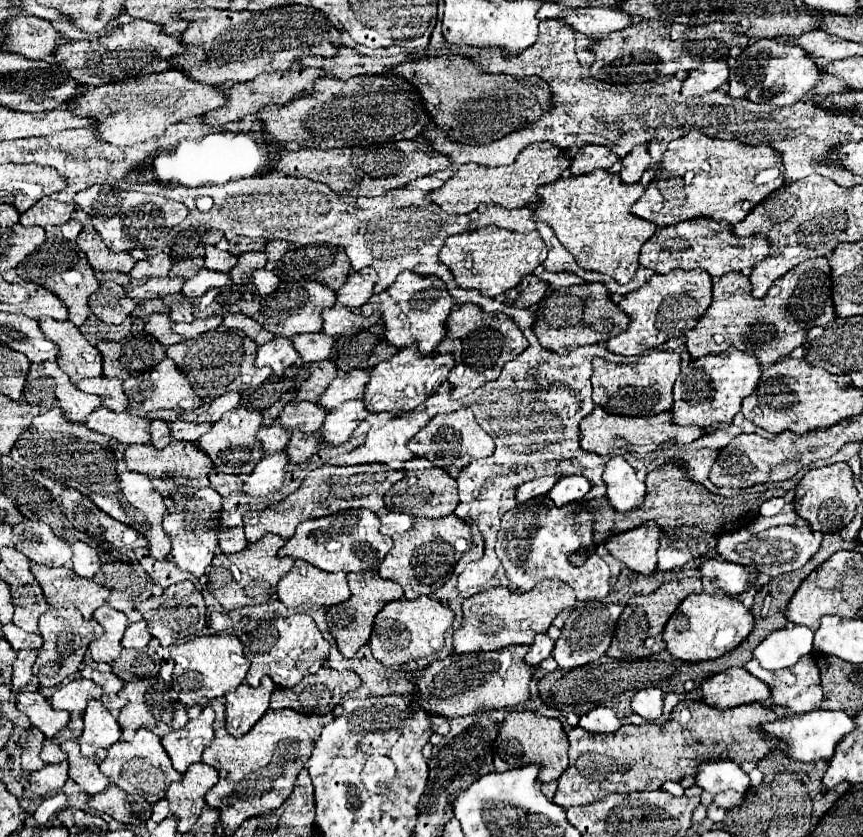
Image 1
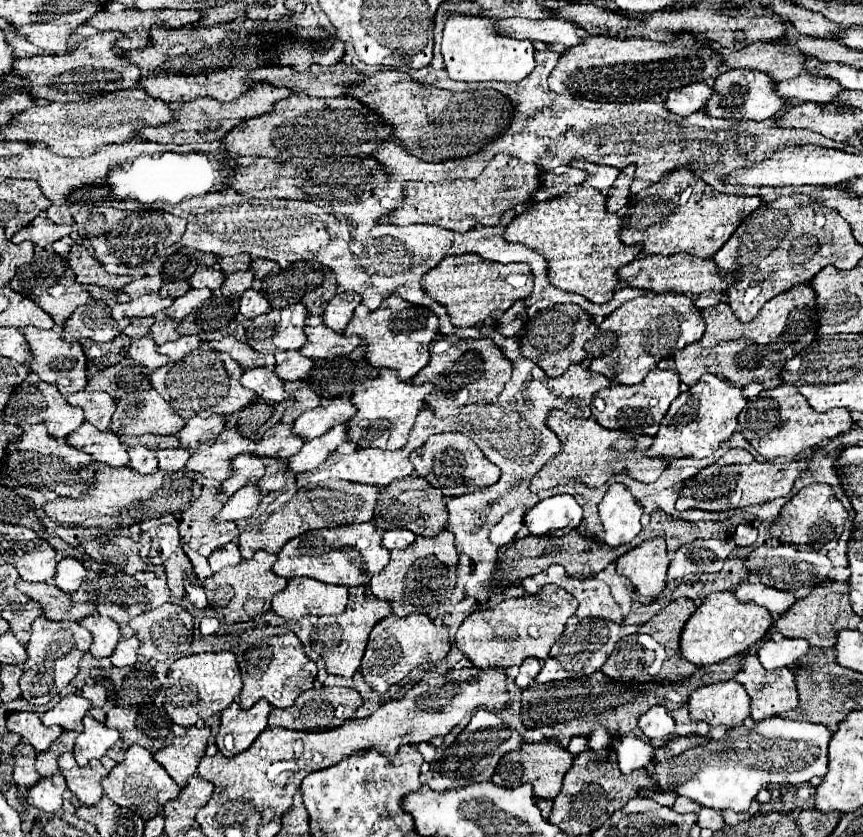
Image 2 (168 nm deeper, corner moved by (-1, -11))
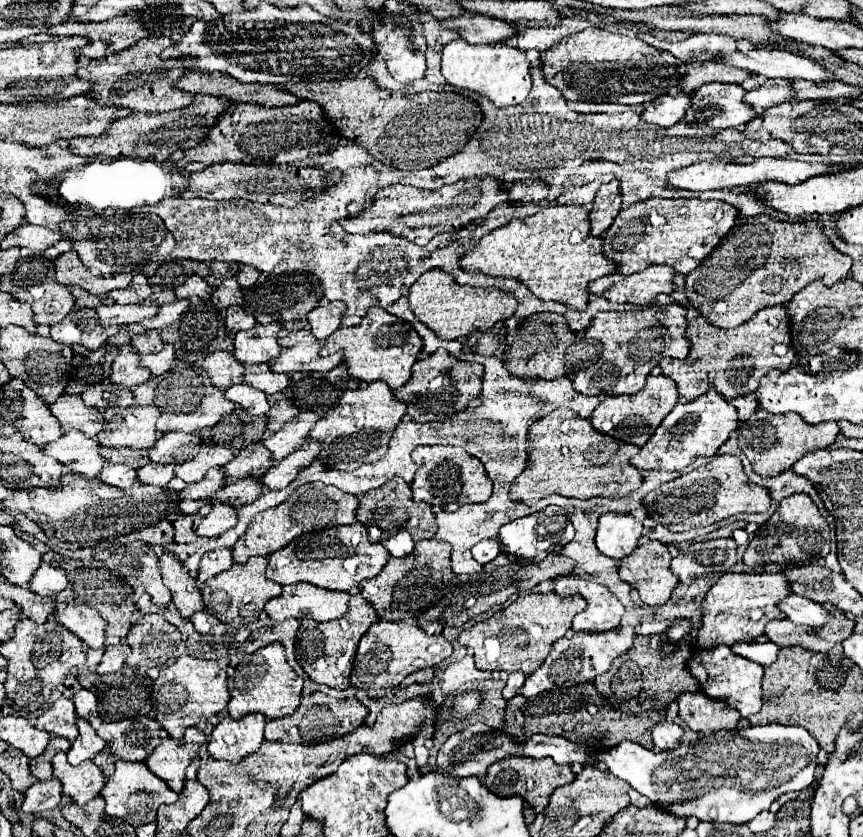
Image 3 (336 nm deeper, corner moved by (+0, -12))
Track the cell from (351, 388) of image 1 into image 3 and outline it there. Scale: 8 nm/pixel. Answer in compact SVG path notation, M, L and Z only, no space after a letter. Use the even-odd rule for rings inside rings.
M301 411L297 417L287 421L283 425L283 429L279 429L275 435L265 437L263 445L267 445L267 449L273 453L275 461L281 461L283 457L301 449L309 441L307 435L319 419L321 419L321 415L315 411Z

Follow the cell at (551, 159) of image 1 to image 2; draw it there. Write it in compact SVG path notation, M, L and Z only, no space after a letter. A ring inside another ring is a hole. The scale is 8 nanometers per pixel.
M494 156L488 168L478 178L460 178L460 180L446 180L436 184L426 182L408 182L402 186L402 204L394 208L390 214L382 216L380 224L396 224L396 226L410 226L410 224L430 224L440 226L452 232L468 232L476 224L494 226L500 222L502 214L516 204L524 204L530 200L530 194L540 188L540 168L534 164L526 164L514 156Z

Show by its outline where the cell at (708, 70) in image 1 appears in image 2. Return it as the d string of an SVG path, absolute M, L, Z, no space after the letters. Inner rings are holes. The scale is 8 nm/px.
M702 82L688 84L684 88L672 90L668 94L668 98L664 100L664 106L666 106L668 112L686 118L686 116L702 110L704 104L706 104L706 100L710 98L710 94L712 94L712 88L708 88Z

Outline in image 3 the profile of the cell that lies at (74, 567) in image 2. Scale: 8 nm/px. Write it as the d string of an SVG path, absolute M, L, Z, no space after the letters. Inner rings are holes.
M43 563L39 571L35 571L35 577L29 585L29 589L33 589L35 593L43 595L43 597L55 597L59 591L63 591L69 585L69 577L63 569L57 569L49 563Z

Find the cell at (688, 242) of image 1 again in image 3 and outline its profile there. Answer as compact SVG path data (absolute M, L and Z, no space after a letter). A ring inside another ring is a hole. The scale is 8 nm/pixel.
M649 265L633 275L611 273L591 281L591 293L603 295L613 303L649 305L659 293L673 293L677 273L667 265Z

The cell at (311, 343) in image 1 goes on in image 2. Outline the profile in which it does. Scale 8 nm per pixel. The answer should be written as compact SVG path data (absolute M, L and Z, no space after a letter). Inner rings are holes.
M280 352L274 356L274 372L284 382L306 378L312 366L314 362L304 358L300 352Z

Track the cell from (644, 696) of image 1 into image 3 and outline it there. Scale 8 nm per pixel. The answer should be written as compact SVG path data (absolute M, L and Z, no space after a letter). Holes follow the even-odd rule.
M661 721L661 723L653 725L653 729L651 729L651 737L653 737L657 751L671 749L681 739L681 735L683 735L683 729L669 721Z

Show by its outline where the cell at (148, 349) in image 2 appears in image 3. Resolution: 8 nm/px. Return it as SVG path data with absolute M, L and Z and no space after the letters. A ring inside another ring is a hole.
M125 349L123 353L119 353L113 361L113 371L111 371L111 381L125 385L129 389L133 389L135 385L147 381L151 377L151 371L147 367L141 365L139 353L135 349Z

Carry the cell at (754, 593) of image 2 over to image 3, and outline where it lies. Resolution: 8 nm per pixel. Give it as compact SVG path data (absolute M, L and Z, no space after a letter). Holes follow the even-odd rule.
M787 595L781 603L779 609L785 613L787 619L791 619L793 623L799 625L807 625L807 627L821 627L827 621L827 613L829 609L825 609L825 605L819 605L811 599L799 597L799 595Z

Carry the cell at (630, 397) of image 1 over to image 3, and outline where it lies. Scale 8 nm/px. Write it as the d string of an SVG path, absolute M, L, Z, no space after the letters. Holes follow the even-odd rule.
M649 375L647 385L635 393L635 395L617 395L617 397L605 397L593 411L591 423L599 433L617 437L619 441L627 441L633 445L643 447L649 437L655 433L655 429L661 425L665 415L675 407L679 401L677 385L667 375Z

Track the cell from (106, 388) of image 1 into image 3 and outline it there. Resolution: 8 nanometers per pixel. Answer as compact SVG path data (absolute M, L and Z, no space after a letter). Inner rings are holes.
M63 395L59 401L49 405L51 413L59 417L59 421L65 425L65 431L81 429L87 437L97 437L97 433L103 429L103 413L97 407L87 407L81 399L81 395Z

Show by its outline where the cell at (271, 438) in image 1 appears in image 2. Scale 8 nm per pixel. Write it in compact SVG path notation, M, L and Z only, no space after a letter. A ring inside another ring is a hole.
M244 454L244 456L236 456L232 460L232 476L228 480L224 480L218 488L218 492L226 498L230 498L236 490L240 490L242 486L254 484L260 480L260 476L264 476L264 466L262 466L262 458L252 456L252 454Z

